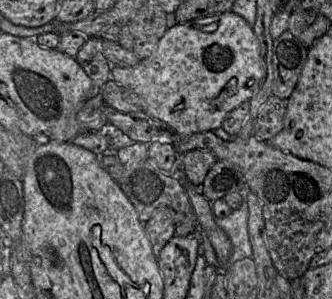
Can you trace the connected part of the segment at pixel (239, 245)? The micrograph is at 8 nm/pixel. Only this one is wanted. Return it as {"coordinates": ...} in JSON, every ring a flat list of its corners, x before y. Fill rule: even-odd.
{"coordinates":[[246,199,227,217,215,219,217,225,228,235,232,244,230,264,253,255,248,234,248,205]]}

